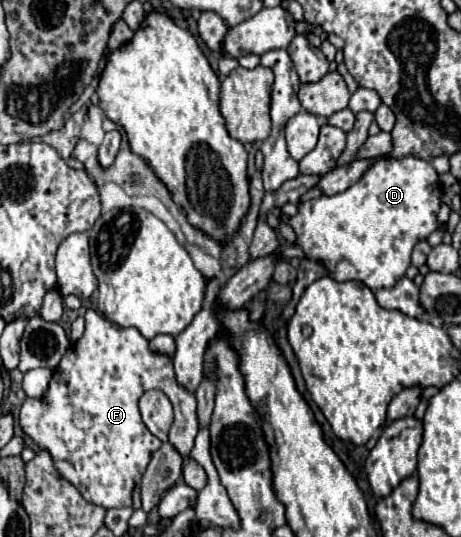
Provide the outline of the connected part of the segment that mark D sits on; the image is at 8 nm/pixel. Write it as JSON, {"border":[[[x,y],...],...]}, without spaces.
{"border":[[[419,157],[403,159],[379,159],[369,167],[369,173],[361,177],[347,191],[337,195],[321,195],[311,201],[301,201],[297,205],[297,215],[289,217],[289,225],[297,235],[297,245],[305,251],[307,259],[321,261],[335,281],[361,281],[369,289],[377,291],[383,287],[393,287],[411,263],[411,251],[415,243],[425,241],[439,225],[437,213],[441,207],[441,185],[433,165]]]}

